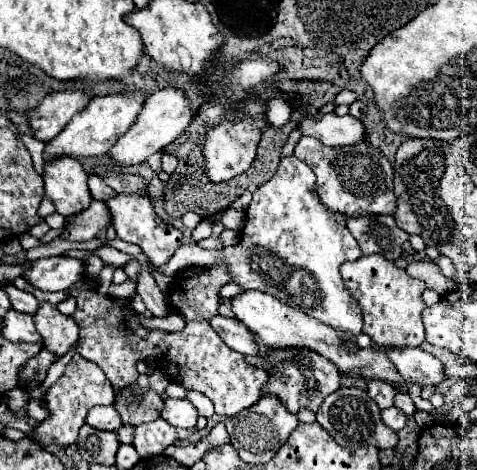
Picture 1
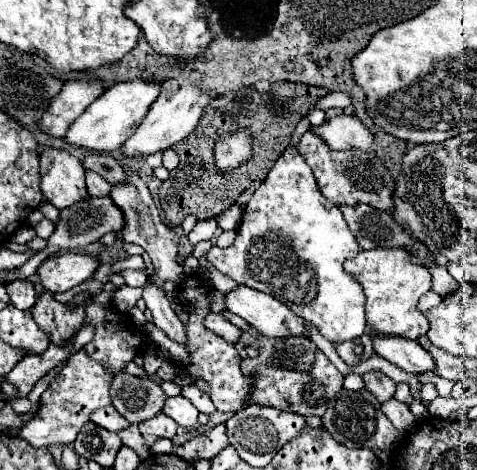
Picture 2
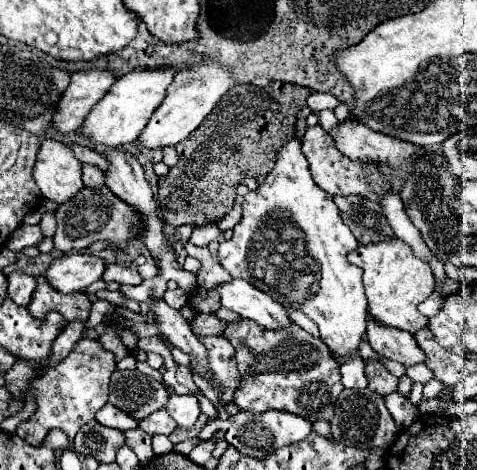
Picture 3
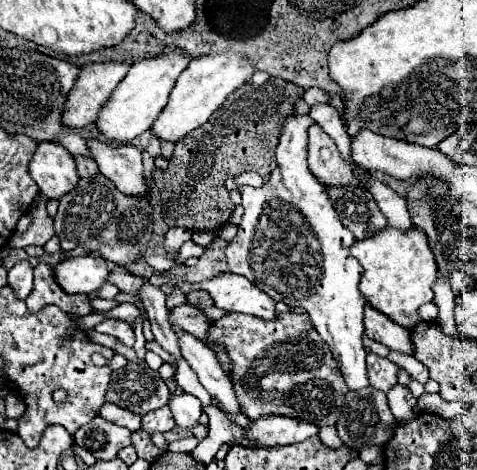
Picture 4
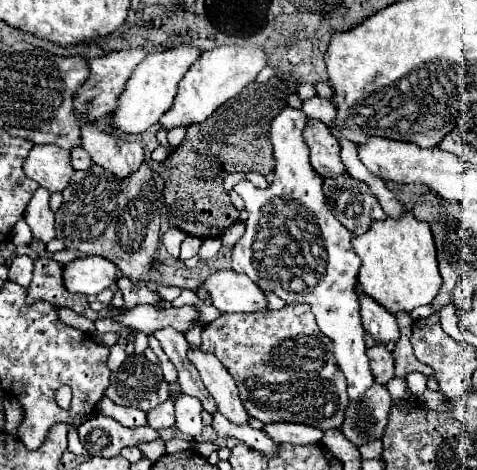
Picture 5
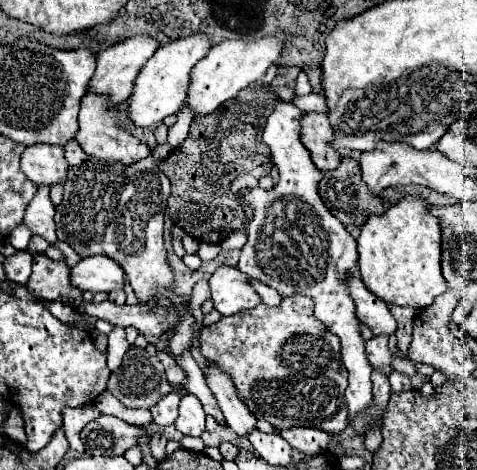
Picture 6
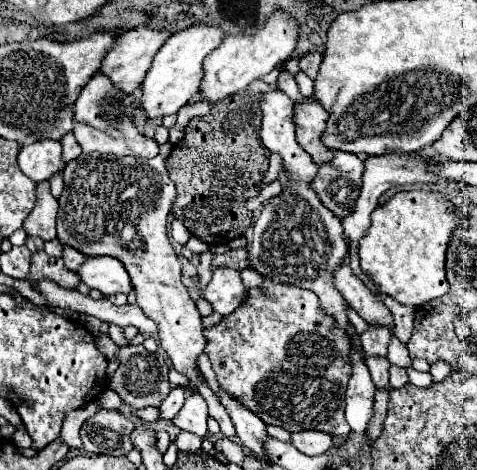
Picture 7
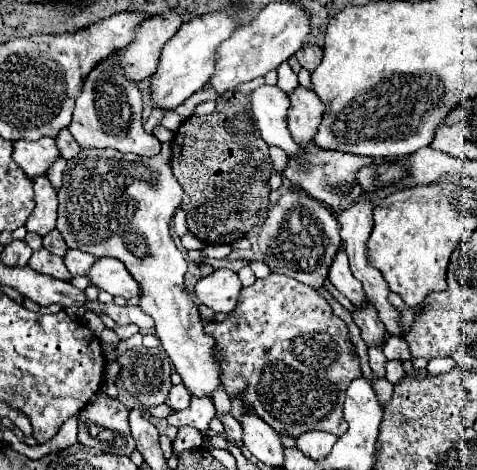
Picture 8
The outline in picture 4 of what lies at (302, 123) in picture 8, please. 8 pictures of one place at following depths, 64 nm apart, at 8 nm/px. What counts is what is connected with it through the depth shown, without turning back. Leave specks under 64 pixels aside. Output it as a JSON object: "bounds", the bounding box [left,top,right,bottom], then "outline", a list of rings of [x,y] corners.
{"bounds":[308,124,368,188],"outline":[[[318,124],[308,128],[308,164],[310,164],[310,172],[324,186],[368,188],[354,174],[352,164],[348,164],[340,156],[334,140]]]}

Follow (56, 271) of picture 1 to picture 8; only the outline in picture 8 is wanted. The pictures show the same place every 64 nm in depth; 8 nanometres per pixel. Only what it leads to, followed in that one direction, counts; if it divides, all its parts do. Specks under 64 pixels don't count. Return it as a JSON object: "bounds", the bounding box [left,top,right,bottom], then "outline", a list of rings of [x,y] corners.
{"bounds":[88,258,140,300],"outline":[[[98,258],[88,270],[88,280],[96,288],[112,296],[122,296],[126,300],[132,296],[140,296],[140,286],[132,280],[124,264],[116,258]]]}

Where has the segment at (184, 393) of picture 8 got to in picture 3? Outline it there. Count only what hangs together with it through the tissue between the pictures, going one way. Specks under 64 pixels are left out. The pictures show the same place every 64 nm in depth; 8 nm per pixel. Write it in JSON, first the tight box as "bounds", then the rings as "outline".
{"bounds":[138,410,178,436],"outline":[[[166,410],[154,412],[152,416],[140,420],[138,426],[140,426],[148,436],[156,436],[156,434],[166,434],[166,436],[170,436],[170,434],[178,428],[178,424],[172,420],[172,416],[170,416]]]}

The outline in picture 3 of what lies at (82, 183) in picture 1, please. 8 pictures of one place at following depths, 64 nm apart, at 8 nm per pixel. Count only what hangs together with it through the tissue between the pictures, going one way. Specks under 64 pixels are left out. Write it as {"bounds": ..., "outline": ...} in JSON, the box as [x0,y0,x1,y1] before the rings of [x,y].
{"bounds":[34,140,82,204],"outline":[[[44,140],[34,166],[34,180],[44,198],[64,204],[76,196],[82,184],[82,164],[74,152],[56,140]]]}

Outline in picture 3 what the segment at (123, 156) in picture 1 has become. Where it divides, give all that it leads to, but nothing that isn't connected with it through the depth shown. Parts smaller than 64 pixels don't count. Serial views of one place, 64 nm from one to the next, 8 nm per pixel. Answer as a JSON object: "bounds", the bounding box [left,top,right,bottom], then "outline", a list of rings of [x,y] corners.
{"bounds":[138,64,236,150],"outline":[[[204,64],[204,66],[196,68],[196,72],[178,72],[174,76],[172,84],[166,88],[166,96],[164,96],[162,104],[154,110],[146,128],[140,132],[140,136],[138,136],[140,146],[144,146],[148,150],[176,146],[202,124],[202,120],[212,112],[212,108],[220,102],[220,98],[234,84],[236,82],[234,82],[232,74],[218,64]]]}

